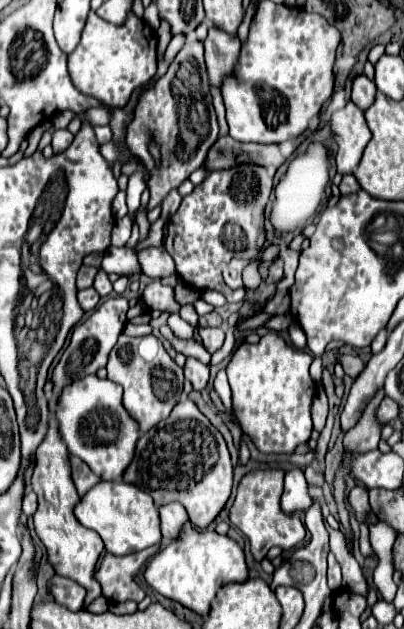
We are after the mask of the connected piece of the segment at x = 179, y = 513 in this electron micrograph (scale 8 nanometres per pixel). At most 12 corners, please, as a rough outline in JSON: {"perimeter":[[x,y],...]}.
{"perimeter":[[181,503],[159,507],[161,533],[175,541],[189,515]]}

